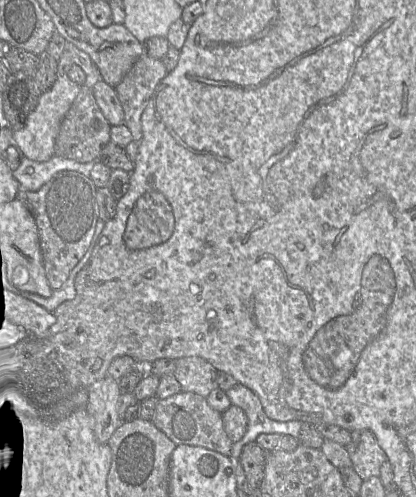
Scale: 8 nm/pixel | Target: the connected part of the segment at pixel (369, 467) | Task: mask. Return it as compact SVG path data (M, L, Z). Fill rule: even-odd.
M367 429L351 432L351 442L345 446L352 467L362 480L380 475L380 468L387 456L375 435Z

